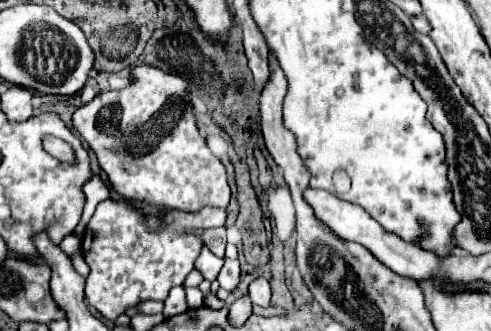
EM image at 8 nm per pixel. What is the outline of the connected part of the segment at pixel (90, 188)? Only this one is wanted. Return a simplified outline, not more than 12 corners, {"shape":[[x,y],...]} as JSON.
{"shape":[[98,173],[82,185],[86,205],[74,235],[82,237],[96,205],[112,197]]}

